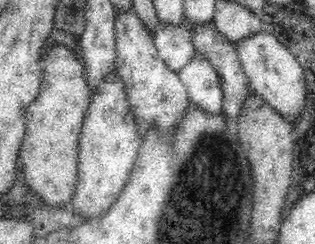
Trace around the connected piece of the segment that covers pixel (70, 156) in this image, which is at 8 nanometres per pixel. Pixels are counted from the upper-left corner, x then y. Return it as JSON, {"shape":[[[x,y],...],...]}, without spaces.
{"shape":[[[52,46],[43,51],[42,61],[43,76],[39,94],[28,106],[26,116],[26,136],[20,148],[20,162],[25,183],[36,198],[44,201],[47,206],[67,206],[71,202],[77,181],[77,162],[79,153],[79,134],[84,122],[84,117],[91,104],[91,94],[84,79],[84,68],[75,51],[68,46]]]}

